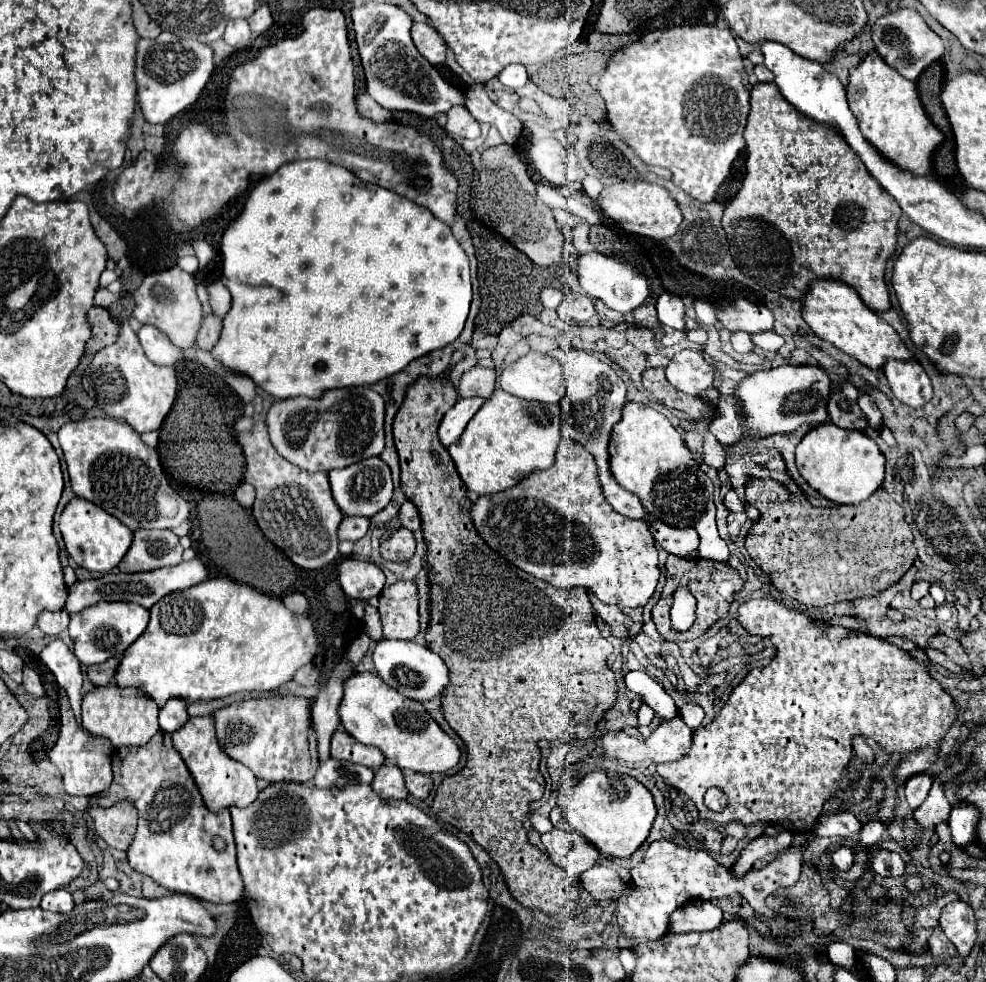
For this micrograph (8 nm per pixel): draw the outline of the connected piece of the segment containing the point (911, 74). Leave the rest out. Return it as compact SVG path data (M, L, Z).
M915 9L889 11L887 15L879 17L873 23L871 35L873 35L875 51L881 55L881 59L897 73L901 73L905 79L911 79L911 81L915 81L927 65L931 65L943 55L943 41L933 29L929 29L925 19Z

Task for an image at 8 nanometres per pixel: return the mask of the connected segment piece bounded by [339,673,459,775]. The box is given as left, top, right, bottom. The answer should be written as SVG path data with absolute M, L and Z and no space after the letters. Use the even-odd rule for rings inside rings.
M359 673L343 683L343 699L339 703L339 715L345 731L355 737L363 745L373 745L383 751L385 759L389 763L395 763L399 769L411 769L417 773L447 773L453 769L459 761L459 747L455 741L441 731L441 727L429 717L429 713L423 709L419 701L411 701L403 695L399 695L395 689L387 687L377 675L373 673Z

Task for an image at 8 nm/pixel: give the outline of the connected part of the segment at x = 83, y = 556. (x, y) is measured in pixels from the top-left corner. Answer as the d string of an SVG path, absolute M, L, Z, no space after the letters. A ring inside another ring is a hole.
M73 497L67 503L65 511L61 513L59 529L63 533L63 541L71 559L87 571L95 573L109 573L111 569L115 569L133 541L133 531L129 527L123 527L113 515L81 497Z

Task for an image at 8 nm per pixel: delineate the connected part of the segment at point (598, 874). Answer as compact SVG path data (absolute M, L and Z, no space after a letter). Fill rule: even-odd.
M591 867L580 876L580 880L582 887L595 899L617 899L627 887L631 887L609 867Z

